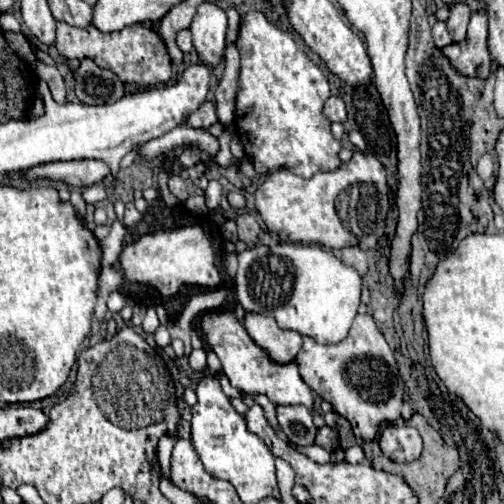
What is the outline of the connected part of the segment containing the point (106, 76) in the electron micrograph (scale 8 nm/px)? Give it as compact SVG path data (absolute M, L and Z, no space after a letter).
M82 59L74 71L76 97L86 105L114 103L124 97L124 83L108 69L100 69L92 59Z

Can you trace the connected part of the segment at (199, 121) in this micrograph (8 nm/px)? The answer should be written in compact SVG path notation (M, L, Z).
M206 101L196 113L192 113L188 117L188 127L200 127L200 129L208 129L210 125L214 125L218 121L216 117L216 103L212 101Z

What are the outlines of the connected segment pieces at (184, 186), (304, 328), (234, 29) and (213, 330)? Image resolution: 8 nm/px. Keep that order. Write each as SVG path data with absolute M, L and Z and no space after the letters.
M172 175L168 181L168 189L172 191L172 195L178 197L178 201L186 201L190 197L188 193L188 183L184 179L180 179L178 175Z
M278 243L274 251L266 245L240 251L234 285L236 299L246 313L266 313L276 319L280 329L298 331L322 345L334 345L348 335L356 317L362 277L320 245Z
M228 9L226 15L228 15L228 35L226 35L226 41L232 43L238 37L238 31L240 31L240 15L238 15L236 9Z
M208 313L202 317L200 325L202 325L204 335L208 337L212 351L218 355L222 363L222 371L230 379L232 387L246 393L264 393L276 405L306 405L308 409L312 409L312 391L302 381L298 367L294 363L278 365L270 361L268 353L262 351L250 339L244 325L238 323L234 313Z

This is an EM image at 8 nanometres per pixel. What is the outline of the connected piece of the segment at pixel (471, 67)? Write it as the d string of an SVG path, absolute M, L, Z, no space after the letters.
M476 11L470 17L466 39L442 47L442 53L448 57L448 61L454 65L458 73L488 79L492 59L486 47L486 39L488 39L488 17L484 11Z

